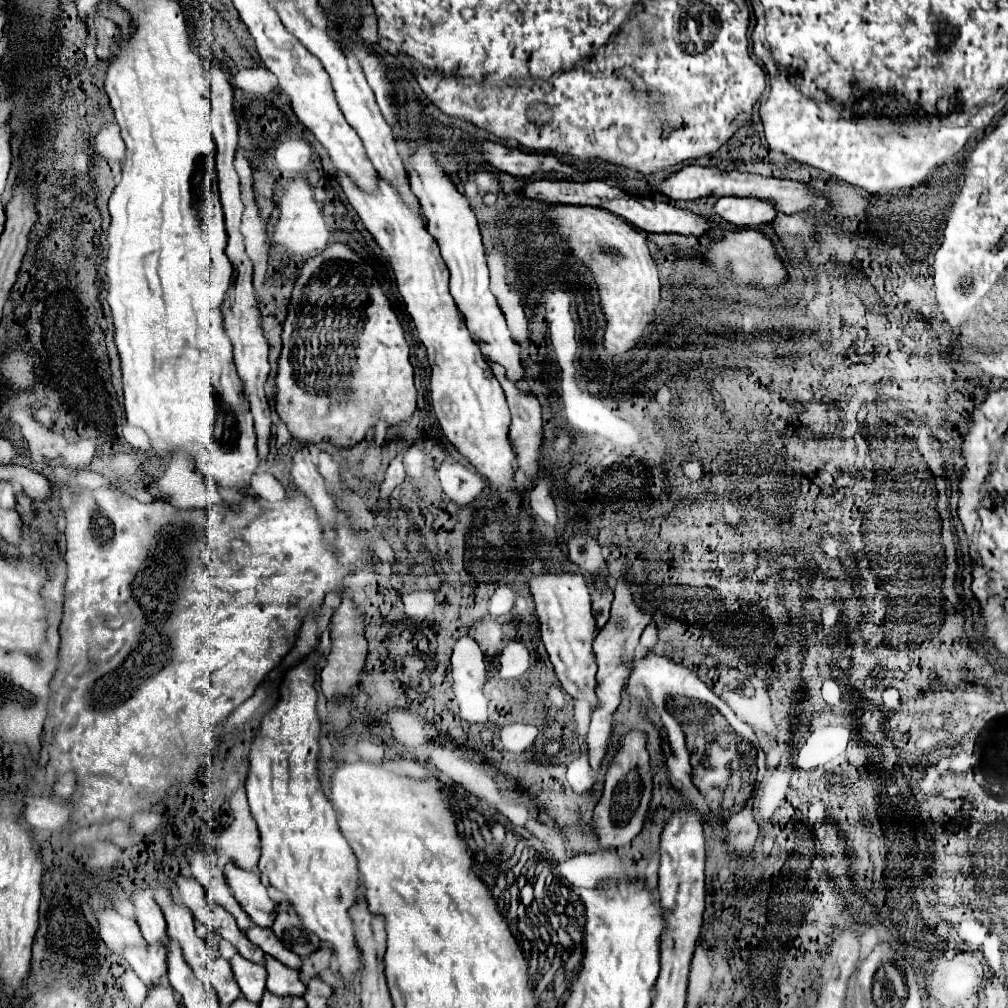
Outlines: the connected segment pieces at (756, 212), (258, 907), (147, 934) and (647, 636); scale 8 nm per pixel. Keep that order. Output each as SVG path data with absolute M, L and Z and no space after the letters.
M724 196L716 202L716 214L736 226L760 226L776 218L776 206L772 200L760 200L752 196Z
M230 862L226 866L226 880L234 892L234 898L248 912L252 922L260 924L260 928L270 928L276 920L276 902L270 900L266 886L260 882L260 876L246 872Z
M144 888L140 892L134 890L132 904L136 908L138 926L148 944L164 944L166 942L166 920L158 904L154 902L152 890Z
M654 622L644 628L642 638L640 638L640 644L642 644L644 648L654 648L654 646L658 644L658 626L656 626Z

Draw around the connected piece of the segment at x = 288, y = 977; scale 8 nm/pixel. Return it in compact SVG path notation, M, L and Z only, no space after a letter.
M266 956L266 970L268 970L268 990L276 996L304 996L306 986L300 982L300 972L292 970L272 956Z

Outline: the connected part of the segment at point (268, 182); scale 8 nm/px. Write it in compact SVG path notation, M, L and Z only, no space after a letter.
M266 170L254 172L254 192L256 196L264 196L272 200L272 188L274 188L274 176L270 176Z

